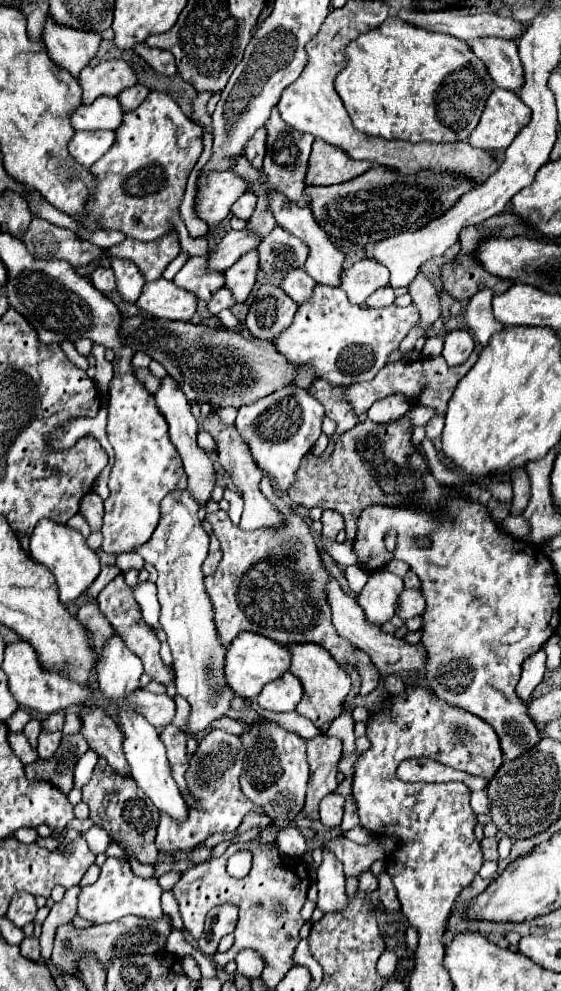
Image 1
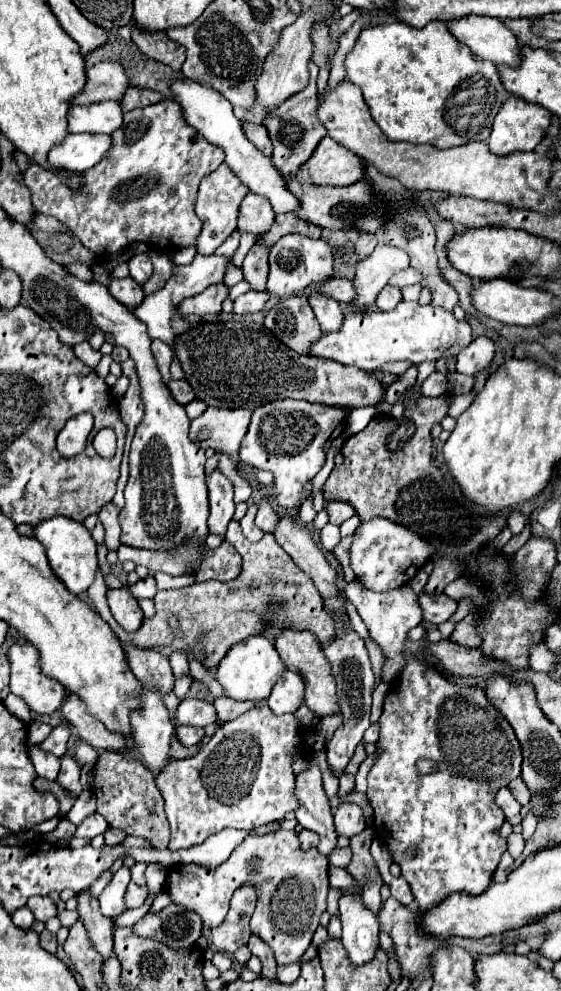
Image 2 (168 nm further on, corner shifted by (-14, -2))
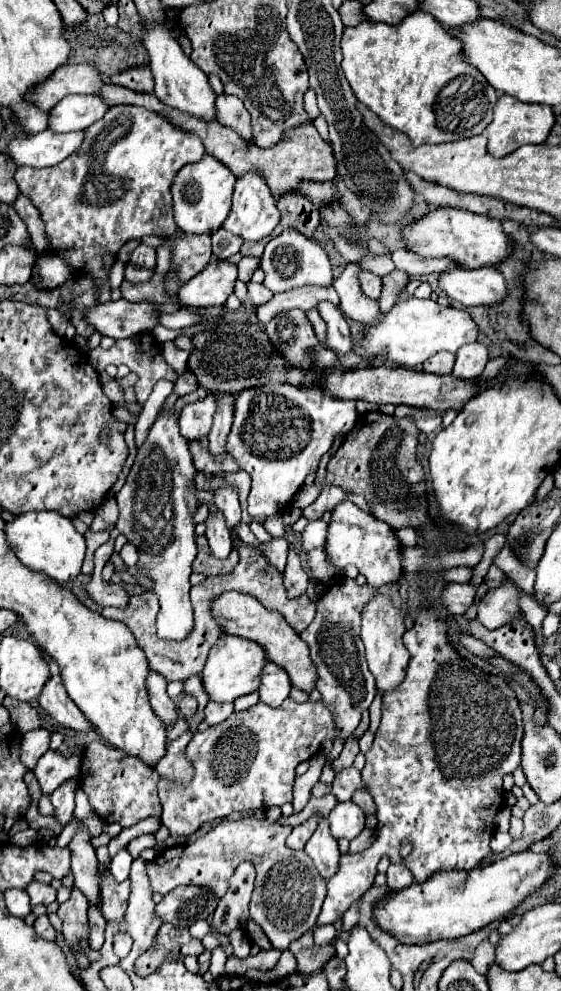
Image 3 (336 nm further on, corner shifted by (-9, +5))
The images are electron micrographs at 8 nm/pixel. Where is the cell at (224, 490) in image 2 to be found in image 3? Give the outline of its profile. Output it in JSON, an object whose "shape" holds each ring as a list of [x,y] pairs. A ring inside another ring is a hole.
{"shape":[[[219,511],[215,517],[207,517],[207,541],[209,541],[209,549],[211,553],[217,557],[217,559],[225,559],[231,549],[233,549],[233,543],[231,543],[231,531],[227,529],[227,525],[223,525],[223,517],[219,517]]]}

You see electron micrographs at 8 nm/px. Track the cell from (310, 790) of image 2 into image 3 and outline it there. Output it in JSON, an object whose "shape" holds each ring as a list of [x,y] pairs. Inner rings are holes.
{"shape":[[[317,815],[317,819],[319,819],[317,831],[307,841],[305,853],[313,859],[319,875],[327,881],[337,873],[341,853],[339,853],[339,847],[337,847],[337,839],[331,837],[331,833],[327,829],[327,819],[321,817],[321,815]]]}

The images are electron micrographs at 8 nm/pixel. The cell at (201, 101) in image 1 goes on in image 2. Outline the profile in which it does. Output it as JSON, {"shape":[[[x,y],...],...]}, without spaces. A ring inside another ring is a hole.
{"shape":[[[188,78],[176,80],[172,84],[172,92],[174,92],[176,102],[180,102],[180,108],[186,116],[188,124],[192,124],[208,142],[212,142],[224,150],[224,154],[226,154],[224,162],[228,164],[228,168],[240,180],[244,180],[244,184],[254,194],[266,196],[276,214],[296,214],[300,210],[298,198],[288,190],[280,170],[272,164],[270,158],[262,156],[262,152],[258,152],[258,148],[254,144],[250,144],[250,140],[244,136],[242,124],[232,114],[232,104],[228,100],[224,100],[222,94],[218,94],[214,88],[208,88],[206,84],[198,84],[198,82],[188,80]]]}

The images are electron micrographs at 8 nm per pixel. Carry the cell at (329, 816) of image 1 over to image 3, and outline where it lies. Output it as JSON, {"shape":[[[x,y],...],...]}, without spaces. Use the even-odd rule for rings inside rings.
{"shape":[[[353,801],[337,803],[335,809],[327,815],[331,835],[335,839],[355,839],[365,829],[365,813]]]}

